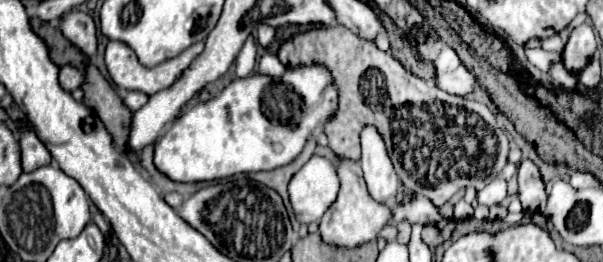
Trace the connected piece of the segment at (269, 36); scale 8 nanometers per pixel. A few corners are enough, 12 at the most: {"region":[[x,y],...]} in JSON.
{"region":[[260,24],[256,40],[260,46],[268,46],[274,40],[274,28]]}

